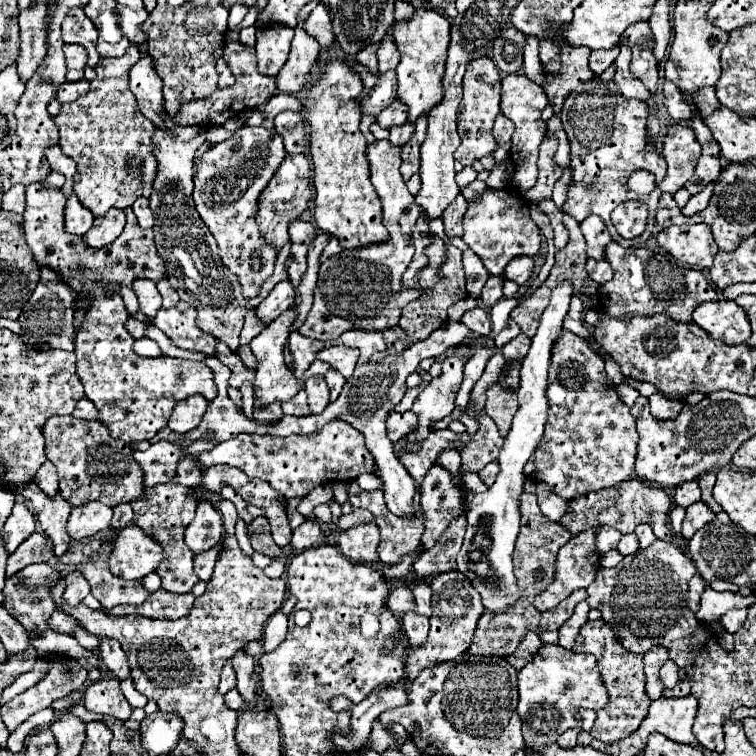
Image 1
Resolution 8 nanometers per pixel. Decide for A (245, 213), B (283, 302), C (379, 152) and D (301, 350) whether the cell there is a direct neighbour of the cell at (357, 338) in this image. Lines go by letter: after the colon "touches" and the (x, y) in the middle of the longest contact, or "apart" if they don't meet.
A: apart
B: apart
C: touches (360, 329)
D: apart

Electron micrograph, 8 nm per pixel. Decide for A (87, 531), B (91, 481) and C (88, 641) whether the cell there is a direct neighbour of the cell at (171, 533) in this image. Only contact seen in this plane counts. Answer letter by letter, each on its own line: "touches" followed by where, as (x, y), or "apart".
A: apart
B: touches (139, 498)
C: apart

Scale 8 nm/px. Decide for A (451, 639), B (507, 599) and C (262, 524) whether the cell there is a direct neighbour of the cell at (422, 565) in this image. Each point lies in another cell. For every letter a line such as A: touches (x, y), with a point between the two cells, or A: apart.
A: touches (442, 573)
B: touches (462, 541)
C: apart

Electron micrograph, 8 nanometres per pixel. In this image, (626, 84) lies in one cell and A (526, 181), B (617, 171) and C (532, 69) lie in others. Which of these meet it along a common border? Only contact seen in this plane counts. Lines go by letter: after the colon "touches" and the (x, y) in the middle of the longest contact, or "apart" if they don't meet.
A: apart
B: touches (624, 96)
C: apart

